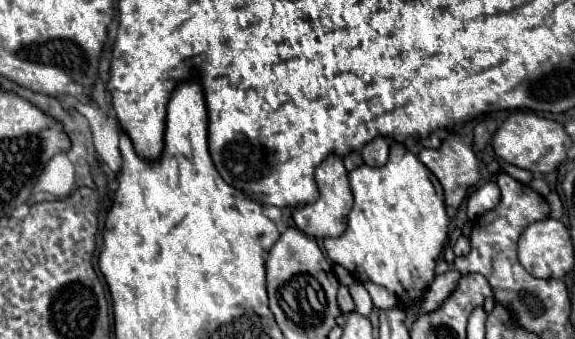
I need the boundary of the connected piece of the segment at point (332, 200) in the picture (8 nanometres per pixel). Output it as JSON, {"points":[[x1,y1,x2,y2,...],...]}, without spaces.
{"points":[[329,154,315,170,315,182,319,186,319,198,313,204,297,208,293,220,301,232,313,238,337,238,347,228,347,214,353,206,353,194,347,180,347,170,337,154]]}

